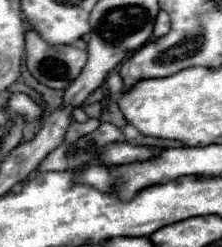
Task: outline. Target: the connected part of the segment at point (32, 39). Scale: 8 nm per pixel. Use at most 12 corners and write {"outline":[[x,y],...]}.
{"outline":[[26,33],[26,67],[46,87],[66,89],[86,51],[52,47]]}

